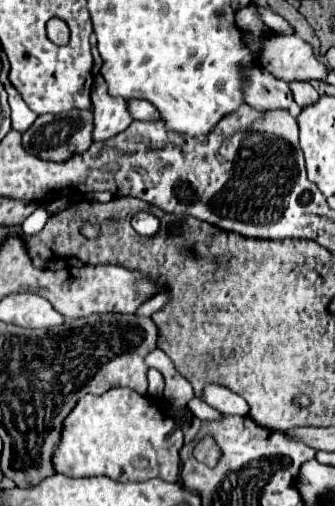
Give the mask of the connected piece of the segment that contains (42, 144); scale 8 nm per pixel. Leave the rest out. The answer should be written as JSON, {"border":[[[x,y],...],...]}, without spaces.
{"border":[[[68,111],[60,115],[40,115],[28,131],[22,133],[22,147],[26,153],[54,163],[64,163],[72,155],[86,153],[92,145],[92,111]]]}

